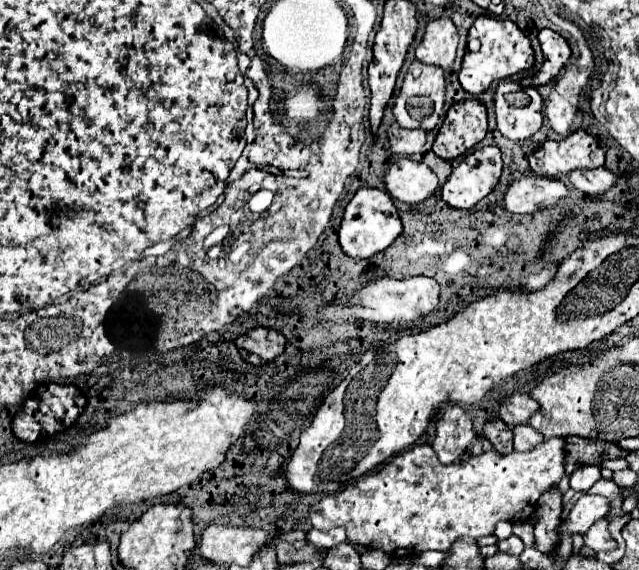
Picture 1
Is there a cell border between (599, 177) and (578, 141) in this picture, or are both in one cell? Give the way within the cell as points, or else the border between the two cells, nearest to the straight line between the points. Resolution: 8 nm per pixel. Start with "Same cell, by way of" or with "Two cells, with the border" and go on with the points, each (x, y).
Two cells, with the border (565, 179), (569, 174), (569, 171), (577, 170), (578, 168), (594, 169), (604, 167)

